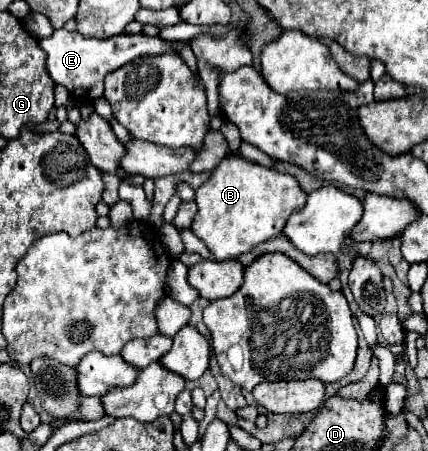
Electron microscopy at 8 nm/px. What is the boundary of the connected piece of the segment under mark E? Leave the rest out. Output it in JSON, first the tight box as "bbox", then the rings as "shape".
{"bbox":[39,29,191,101],"shape":[[[57,29],[51,37],[39,39],[41,49],[47,53],[47,71],[51,79],[79,99],[79,101],[95,101],[103,95],[103,77],[125,63],[147,57],[147,55],[163,55],[163,53],[179,53],[179,49],[191,47],[191,41],[165,41],[161,37],[147,35],[123,35],[123,37],[107,37],[107,39],[87,39],[81,33]]]}

